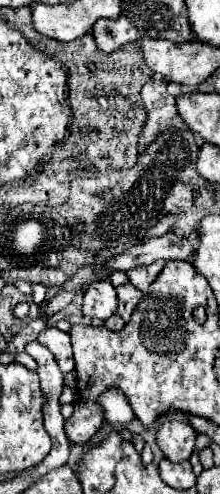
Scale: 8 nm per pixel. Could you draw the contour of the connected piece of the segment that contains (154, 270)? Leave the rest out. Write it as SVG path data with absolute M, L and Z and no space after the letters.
M157 260L157 262L147 264L147 266L135 266L135 268L127 270L127 278L129 278L129 282L131 282L137 290L141 290L141 292L145 294L145 292L149 290L151 282L157 278L157 274L163 270L163 266L165 266L163 260Z

